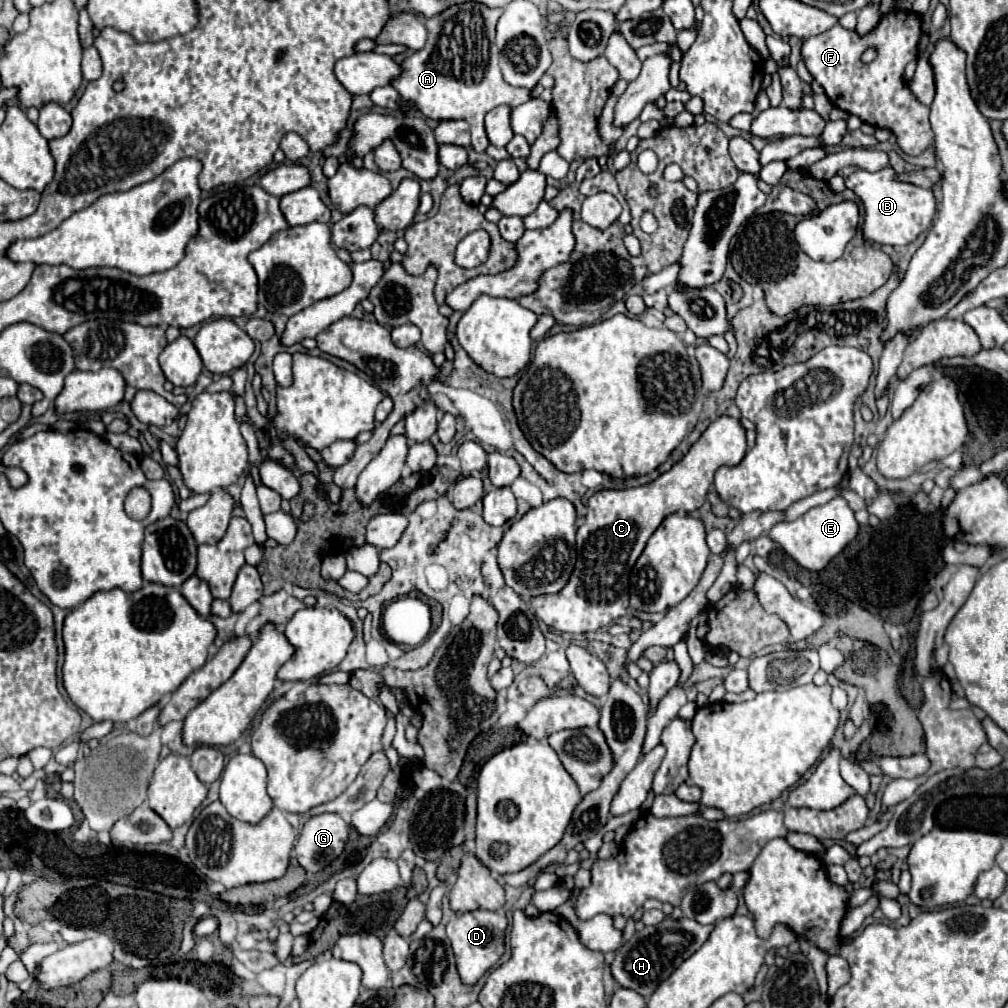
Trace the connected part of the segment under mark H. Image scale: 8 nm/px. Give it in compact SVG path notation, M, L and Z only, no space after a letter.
M666 918L664 922L660 922L658 926L646 926L644 930L636 932L628 942L624 942L614 956L614 962L610 966L612 970L612 978L622 986L622 988L630 988L636 990L638 994L642 994L646 1000L650 998L650 994L654 994L654 990L690 956L694 954L710 936L712 926L702 926L694 920L682 918L682 920L674 920L674 918Z

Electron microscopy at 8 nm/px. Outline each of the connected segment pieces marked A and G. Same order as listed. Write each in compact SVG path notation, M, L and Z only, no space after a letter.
M464 2L462 6L450 6L450 10L442 10L442 14L436 14L434 18L426 18L426 30L428 40L422 50L416 50L408 54L400 66L402 74L390 82L392 88L398 90L398 104L402 106L402 112L408 114L412 110L420 110L426 118L432 120L466 120L472 130L472 148L476 152L484 152L488 146L488 138L484 132L484 116L488 110L506 104L506 106L518 106L526 100L530 100L526 88L514 88L510 86L500 72L498 60L498 48L494 42L496 36L496 22L502 16L504 8L488 8L480 2Z
M338 814L312 816L296 840L294 852L306 874L316 874L334 862L348 840L348 824Z

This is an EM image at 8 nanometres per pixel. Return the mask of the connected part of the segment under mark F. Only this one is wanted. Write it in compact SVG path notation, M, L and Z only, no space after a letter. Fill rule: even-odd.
M890 10L882 16L878 26L864 36L836 24L824 34L806 38L800 54L808 72L824 88L828 100L836 108L858 116L874 128L890 130L906 154L918 156L934 142L934 132L928 122L930 106L916 100L904 80L906 64L918 56L920 36L922 20L918 14L912 10ZM872 44L878 48L876 60L870 64L860 62L860 48L868 48Z

